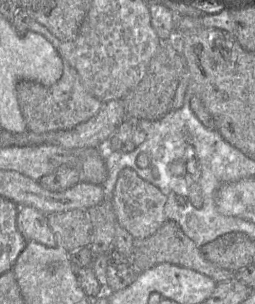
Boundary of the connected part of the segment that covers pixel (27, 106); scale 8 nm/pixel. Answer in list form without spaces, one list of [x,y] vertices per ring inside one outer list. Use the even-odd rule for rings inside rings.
[[[66,60],[62,76],[54,85],[22,80],[17,84],[17,98],[27,129],[34,133],[70,130],[94,117],[103,105],[86,90],[77,71]]]

